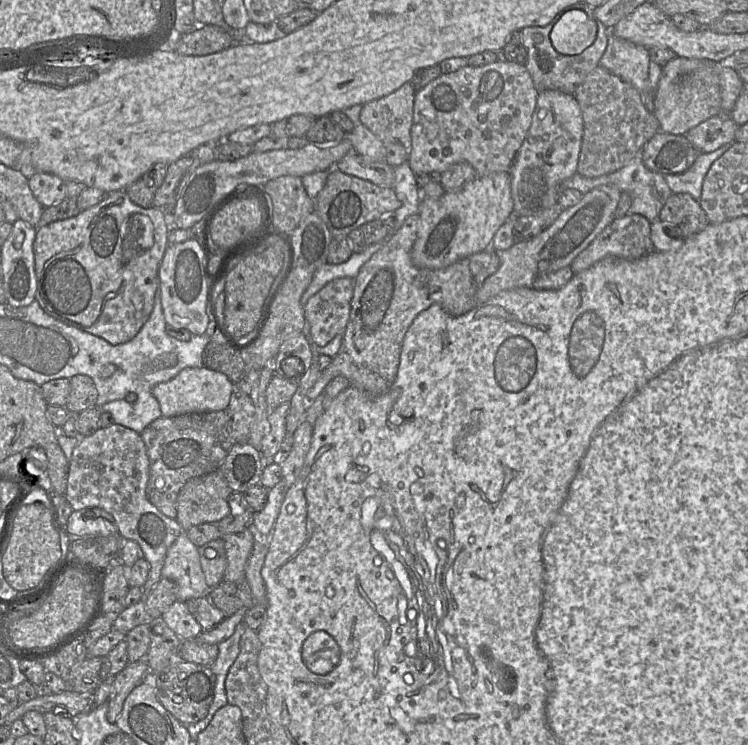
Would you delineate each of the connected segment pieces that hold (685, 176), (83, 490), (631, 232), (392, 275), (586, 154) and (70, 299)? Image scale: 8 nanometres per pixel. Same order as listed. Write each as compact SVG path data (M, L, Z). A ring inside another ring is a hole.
M729 143L713 152L701 153L693 165L683 173L664 175L665 181L672 193L687 193L699 202L703 181L707 172L713 162L720 158L731 145L732 143Z
M113 423L105 428L100 427L93 434L80 437L79 443L69 459L65 499L72 509L101 508L111 514L116 523L118 534L124 540L137 542L142 550L142 556L149 564L149 574L142 587L141 600L134 605L125 607L114 620L113 629L122 633L128 633L140 624L149 623L146 612L147 597L162 578L161 570L169 547L182 533L182 528L176 519L165 516L148 500L146 494L148 479L149 459L141 433L119 424Z
M626 214L621 218L614 219L571 263L570 267L574 274L578 274L596 264L607 256L623 259L639 259L652 252L654 249L651 240L651 223L639 214Z
M418 214L407 217L381 249L360 268L354 279L349 320L340 349L308 391L308 403L314 401L337 376L345 377L350 385L372 396L387 392L397 374L404 337L418 314L432 304L441 306L451 316L465 314L475 306L476 293L483 282L498 270L500 257L492 249L475 253L442 269L416 267L411 251L418 224Z
M601 65L587 75L573 96L581 108L584 124L577 165L577 172L582 176L595 178L621 169L660 132L659 122L644 105L643 96Z
M125 190L106 193L104 198L96 205L80 211L76 216L68 219L51 222L36 227L33 242L34 267L37 279L35 300L40 307L51 317L69 325L103 338L111 345L124 344L133 339L150 317L154 306L154 296L158 289L158 269L168 245L169 228L165 222L165 213L161 208L143 208L131 201Z

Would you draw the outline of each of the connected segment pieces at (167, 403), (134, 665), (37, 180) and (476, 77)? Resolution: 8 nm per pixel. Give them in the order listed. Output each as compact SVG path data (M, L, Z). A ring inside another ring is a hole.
M204 366L184 368L174 378L154 386L153 396L157 399L163 417L174 417L195 412L226 410L233 383L223 373Z
M146 660L129 662L126 667L112 678L112 690L108 698L107 720L114 724L120 716L124 701L130 692L141 684L149 672Z
M45 172L28 174L29 187L44 208L60 203L67 197L65 181L60 177Z
M504 59L441 74L415 95L410 168L416 175L441 174L455 163L468 162L477 176L509 172L531 126L537 96L525 65Z

